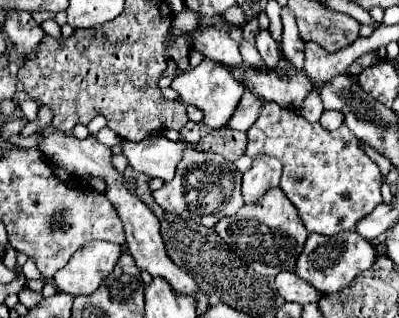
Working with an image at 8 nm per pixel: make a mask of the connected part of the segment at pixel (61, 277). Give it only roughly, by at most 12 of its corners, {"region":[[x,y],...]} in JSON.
{"region":[[93,241],[57,271],[59,293],[91,295],[121,247]]}

